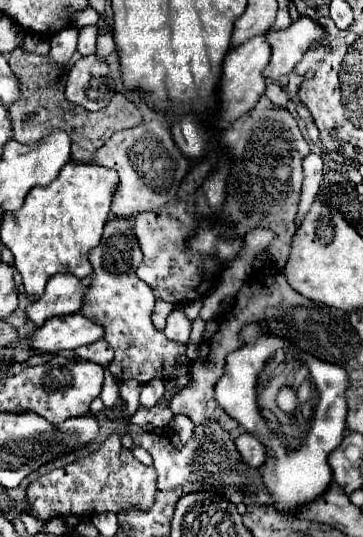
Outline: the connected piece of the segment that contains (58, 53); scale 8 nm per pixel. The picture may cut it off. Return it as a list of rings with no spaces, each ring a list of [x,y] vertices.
[[[67,26],[51,38],[49,58],[53,64],[65,64],[71,60],[73,52],[77,50],[77,36],[79,36],[79,30],[73,26]]]

